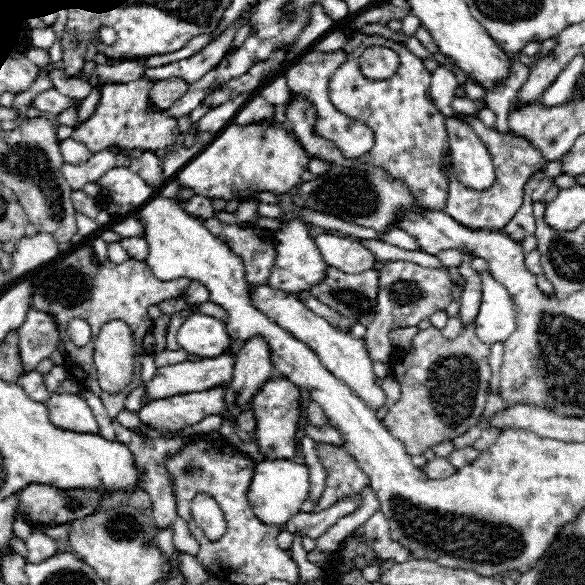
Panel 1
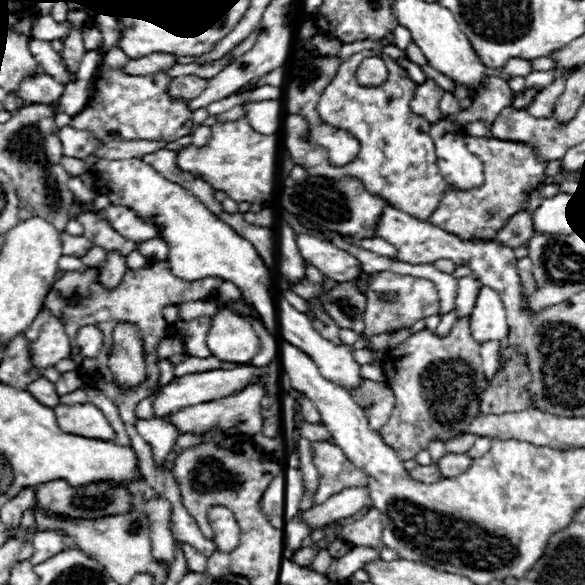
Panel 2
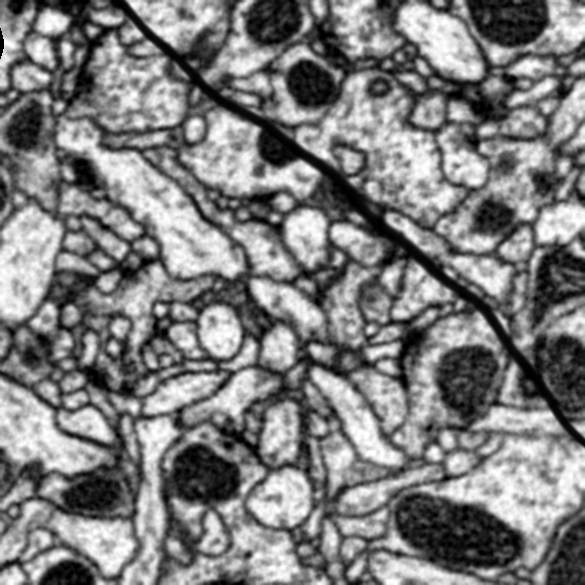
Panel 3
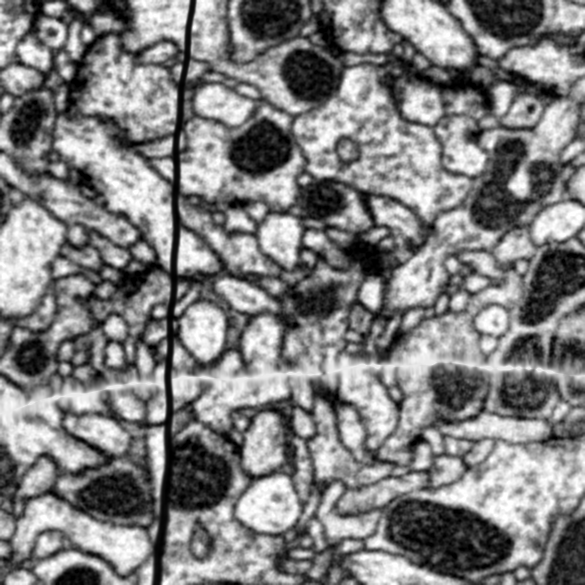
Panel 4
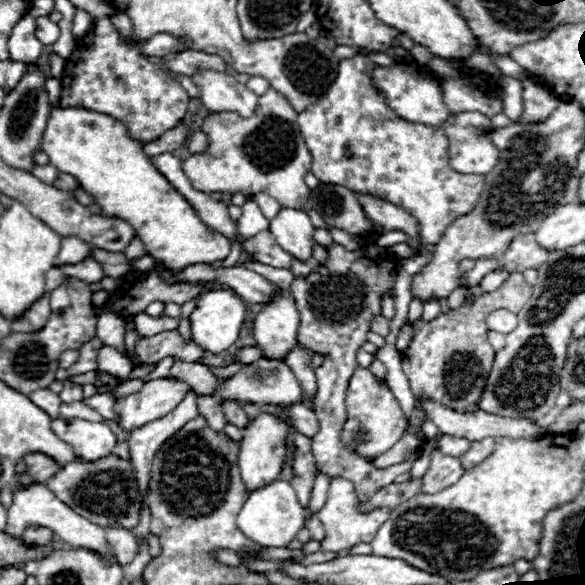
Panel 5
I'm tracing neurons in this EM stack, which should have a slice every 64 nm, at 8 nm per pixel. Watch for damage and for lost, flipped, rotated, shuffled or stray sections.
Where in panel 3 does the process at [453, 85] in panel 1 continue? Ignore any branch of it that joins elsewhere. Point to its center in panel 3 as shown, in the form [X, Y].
[429, 111]

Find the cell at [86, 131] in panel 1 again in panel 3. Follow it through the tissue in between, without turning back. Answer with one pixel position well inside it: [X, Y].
[126, 94]

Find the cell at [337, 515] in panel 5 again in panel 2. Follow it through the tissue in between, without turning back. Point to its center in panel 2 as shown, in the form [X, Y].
[367, 532]

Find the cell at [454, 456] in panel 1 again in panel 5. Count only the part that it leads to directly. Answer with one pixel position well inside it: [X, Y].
[444, 471]

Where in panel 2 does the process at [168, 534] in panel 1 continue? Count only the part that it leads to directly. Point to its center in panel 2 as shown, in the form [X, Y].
[178, 571]

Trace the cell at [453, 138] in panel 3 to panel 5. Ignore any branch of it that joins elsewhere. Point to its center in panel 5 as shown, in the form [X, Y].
[472, 154]

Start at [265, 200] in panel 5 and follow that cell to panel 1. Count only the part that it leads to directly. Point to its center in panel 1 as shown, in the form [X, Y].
[269, 210]

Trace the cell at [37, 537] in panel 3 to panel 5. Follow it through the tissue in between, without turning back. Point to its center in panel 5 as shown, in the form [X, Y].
[34, 535]

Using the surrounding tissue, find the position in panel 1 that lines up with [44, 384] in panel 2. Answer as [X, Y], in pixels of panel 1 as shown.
[37, 378]

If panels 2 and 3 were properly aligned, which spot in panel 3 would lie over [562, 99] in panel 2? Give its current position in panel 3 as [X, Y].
[571, 99]

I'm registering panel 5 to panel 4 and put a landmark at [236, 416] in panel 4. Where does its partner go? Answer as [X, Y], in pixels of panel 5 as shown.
[236, 412]

